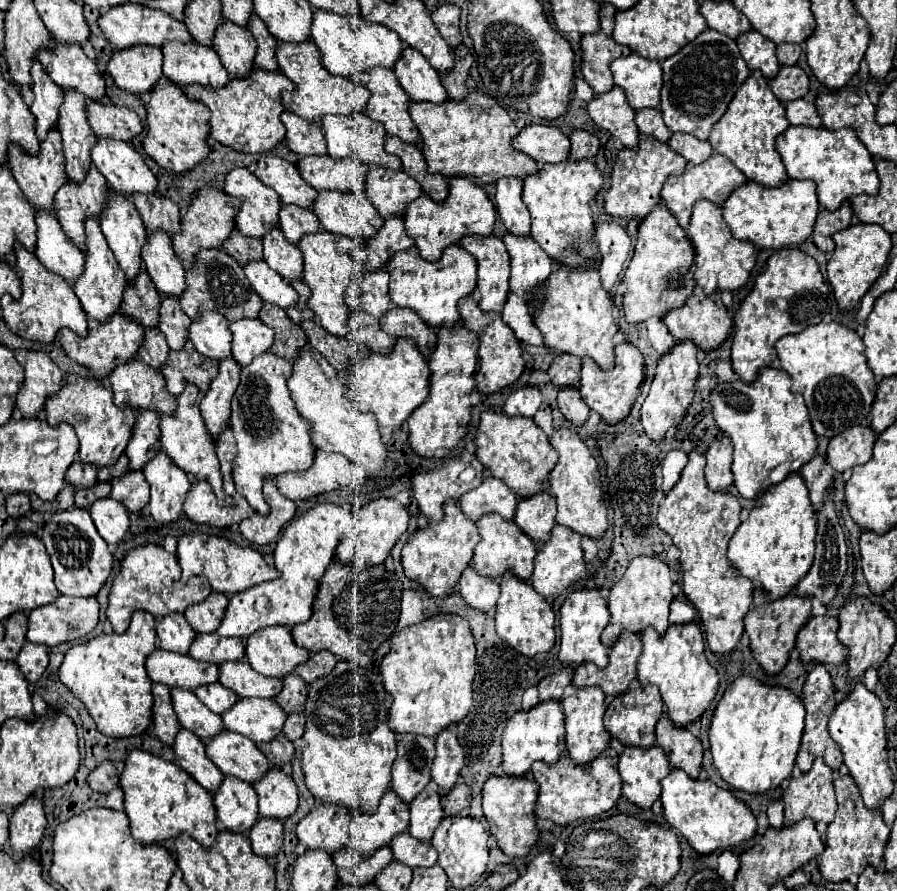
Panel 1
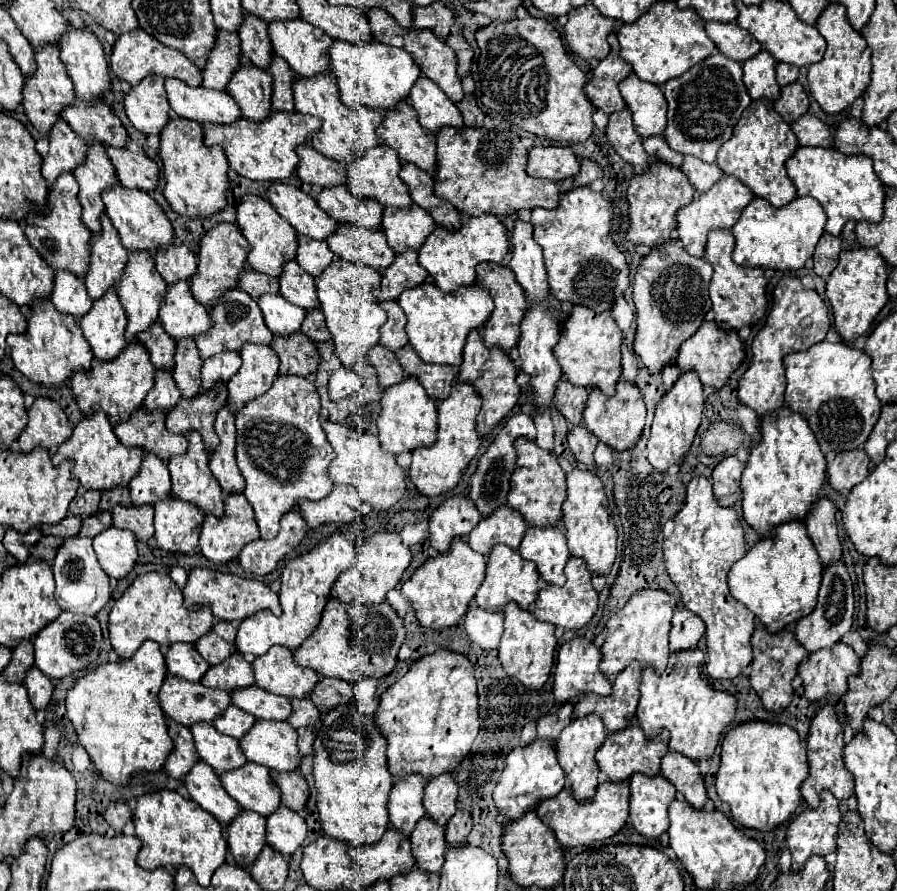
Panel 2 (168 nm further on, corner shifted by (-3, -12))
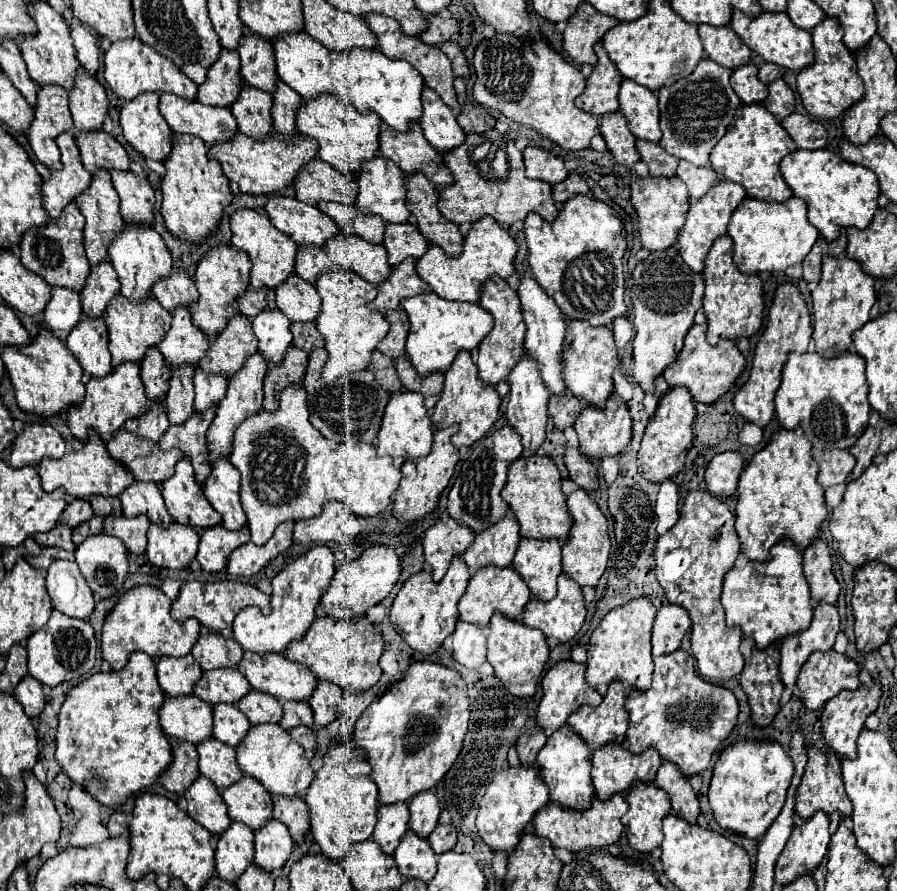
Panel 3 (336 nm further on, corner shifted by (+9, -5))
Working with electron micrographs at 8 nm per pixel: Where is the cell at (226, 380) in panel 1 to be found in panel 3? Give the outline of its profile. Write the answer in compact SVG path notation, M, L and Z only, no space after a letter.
M229 457L213 461L211 477L203 483L203 491L213 509L221 513L223 527L241 529L247 523L247 517L239 503L239 473L231 465Z

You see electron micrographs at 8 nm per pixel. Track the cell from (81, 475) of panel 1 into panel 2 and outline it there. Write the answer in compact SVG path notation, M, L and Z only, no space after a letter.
M79 488L77 496L69 504L69 512L75 516L81 516L81 518L95 516L99 512L99 492Z

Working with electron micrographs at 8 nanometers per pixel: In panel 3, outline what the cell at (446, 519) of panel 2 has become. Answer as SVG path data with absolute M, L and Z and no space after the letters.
M453 517L437 519L425 533L423 533L423 551L425 561L433 569L433 579L439 581L451 559L455 555L463 555L463 551L473 541L473 531L467 525L461 525L459 521L453 521Z

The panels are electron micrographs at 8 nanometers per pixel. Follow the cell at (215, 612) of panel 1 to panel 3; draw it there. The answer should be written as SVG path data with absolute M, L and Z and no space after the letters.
M201 629L201 635L191 653L201 669L237 667L243 657L243 649L237 645L237 641L233 641L233 645L227 645L227 639L221 633L213 633L211 629Z

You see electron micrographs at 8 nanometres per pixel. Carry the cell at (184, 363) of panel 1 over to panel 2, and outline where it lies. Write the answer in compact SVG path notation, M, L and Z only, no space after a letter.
M219 388L213 392L201 392L197 400L181 400L177 406L177 412L171 412L165 420L165 426L173 434L187 434L187 432L199 432L203 436L205 450L209 454L217 448L217 434L215 434L215 398L219 394Z

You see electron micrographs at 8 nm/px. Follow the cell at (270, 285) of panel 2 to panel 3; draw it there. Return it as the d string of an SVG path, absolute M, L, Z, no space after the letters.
M247 287L245 293L237 297L237 309L247 317L255 317L265 307L275 309L273 305L275 305L275 291L273 289Z

